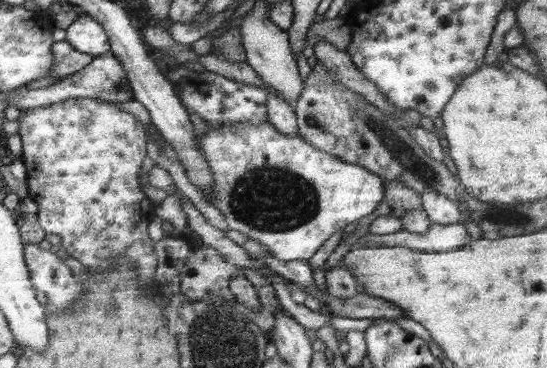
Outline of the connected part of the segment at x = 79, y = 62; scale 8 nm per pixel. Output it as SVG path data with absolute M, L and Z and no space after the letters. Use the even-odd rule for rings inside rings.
M61 40L53 47L55 55L55 66L51 77L58 77L59 80L67 78L69 75L81 71L83 67L90 66L94 56L85 54L72 47L68 40Z

